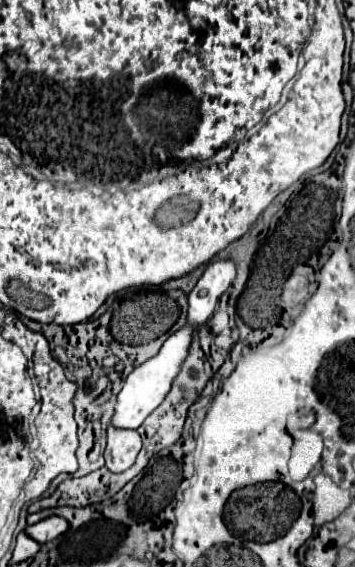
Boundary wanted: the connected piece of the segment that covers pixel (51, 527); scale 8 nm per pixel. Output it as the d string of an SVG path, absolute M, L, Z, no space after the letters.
M52 515L52 517L42 519L42 521L36 523L36 525L28 525L28 527L26 527L26 533L28 533L30 537L34 537L38 543L48 543L48 541L60 537L68 527L70 527L70 523L68 523L64 517Z

